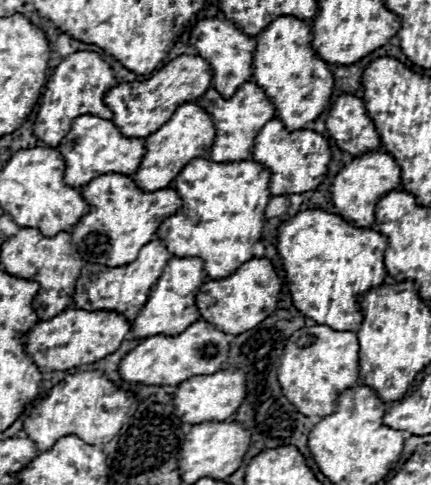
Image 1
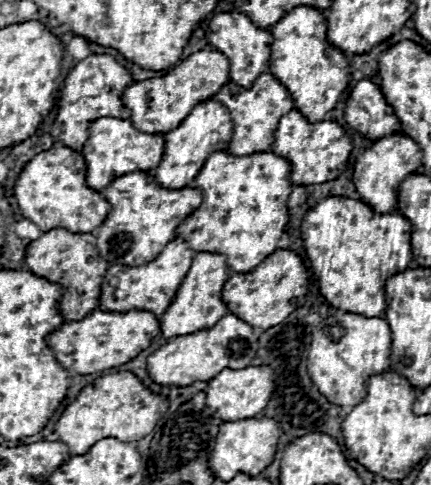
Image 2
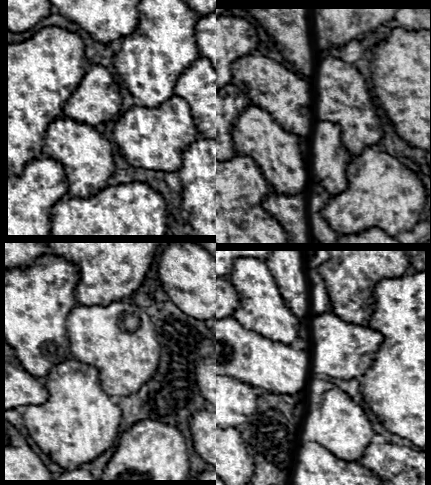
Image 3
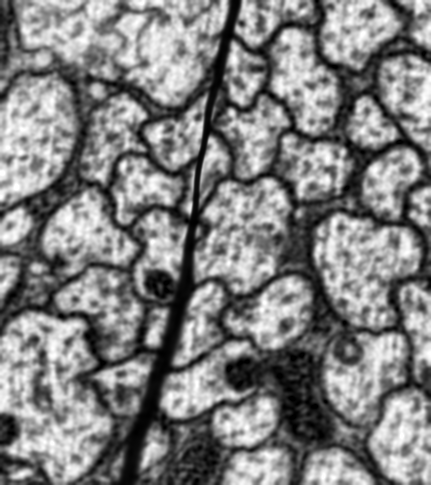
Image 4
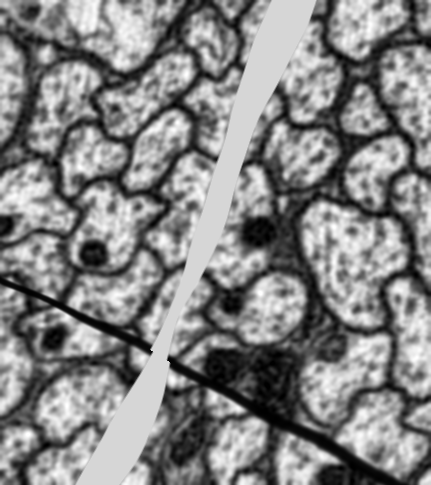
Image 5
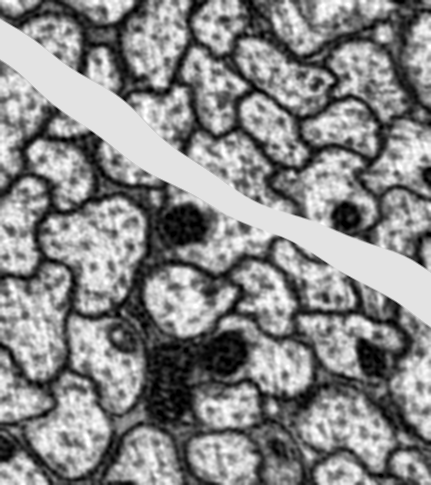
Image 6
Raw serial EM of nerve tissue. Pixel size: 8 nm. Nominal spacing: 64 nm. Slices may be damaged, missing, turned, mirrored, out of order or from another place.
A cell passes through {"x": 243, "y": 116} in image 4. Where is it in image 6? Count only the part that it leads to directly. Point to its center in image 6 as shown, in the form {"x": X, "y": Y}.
{"x": 216, "y": 84}

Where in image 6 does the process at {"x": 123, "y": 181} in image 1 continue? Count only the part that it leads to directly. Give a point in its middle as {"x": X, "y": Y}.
{"x": 327, "y": 187}

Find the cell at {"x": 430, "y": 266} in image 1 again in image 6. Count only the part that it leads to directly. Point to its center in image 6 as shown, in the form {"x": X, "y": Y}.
{"x": 3, "y": 235}

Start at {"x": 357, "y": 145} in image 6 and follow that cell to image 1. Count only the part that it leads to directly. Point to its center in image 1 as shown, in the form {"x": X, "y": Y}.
{"x": 95, "y": 147}

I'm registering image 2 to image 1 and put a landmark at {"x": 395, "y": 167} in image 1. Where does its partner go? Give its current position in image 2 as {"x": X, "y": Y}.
{"x": 420, "y": 153}

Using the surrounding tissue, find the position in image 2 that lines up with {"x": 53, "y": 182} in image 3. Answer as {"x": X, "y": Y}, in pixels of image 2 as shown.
{"x": 406, "y": 195}

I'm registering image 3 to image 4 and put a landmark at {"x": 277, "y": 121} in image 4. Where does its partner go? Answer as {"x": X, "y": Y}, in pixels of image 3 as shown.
{"x": 195, "y": 85}

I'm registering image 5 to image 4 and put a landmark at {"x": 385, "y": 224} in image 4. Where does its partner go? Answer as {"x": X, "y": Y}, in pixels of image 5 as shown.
{"x": 375, "y": 218}

